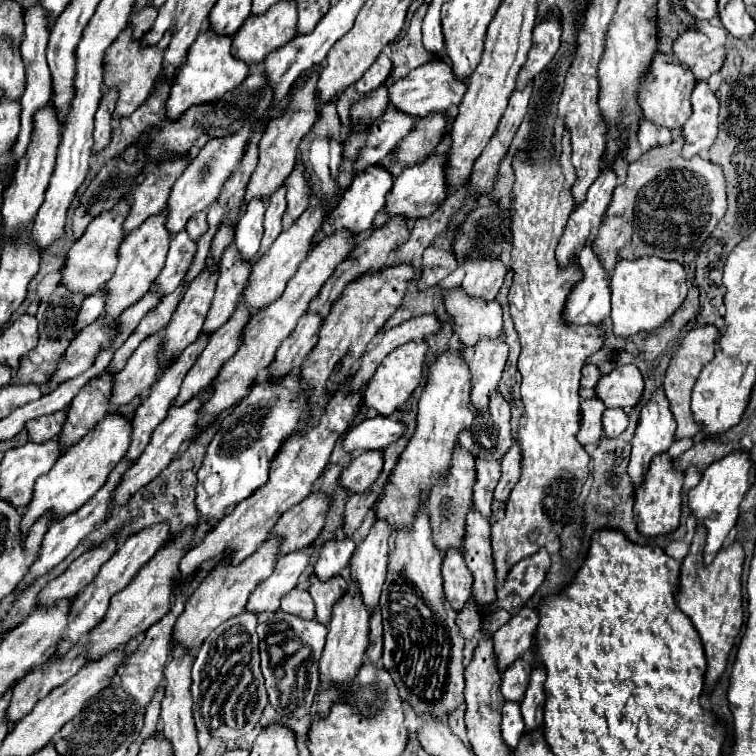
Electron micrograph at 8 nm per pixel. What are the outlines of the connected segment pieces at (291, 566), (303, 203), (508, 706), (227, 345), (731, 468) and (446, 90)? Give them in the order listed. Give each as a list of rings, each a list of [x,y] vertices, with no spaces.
[[[308,549],[280,557],[274,565],[272,575],[260,587],[256,587],[256,591],[252,591],[246,603],[246,611],[258,615],[262,611],[280,609],[280,599],[296,587],[298,577],[308,565],[308,561],[310,561]]]
[[[298,163],[294,167],[294,171],[290,173],[290,177],[286,179],[286,187],[288,187],[288,193],[286,193],[286,199],[288,199],[288,209],[282,217],[282,227],[288,229],[306,209],[308,209],[308,187],[304,187],[304,175],[300,175],[300,167],[304,167],[302,163]]]
[[[504,703],[502,709],[502,739],[514,751],[520,737],[524,733],[524,721],[520,719],[520,705],[518,703]]]
[[[240,301],[232,319],[228,319],[228,323],[224,323],[218,331],[214,331],[210,335],[206,349],[202,351],[198,361],[192,365],[192,369],[186,373],[180,393],[172,401],[172,405],[176,405],[176,407],[184,405],[190,399],[198,397],[204,391],[204,387],[212,385],[220,367],[228,361],[230,355],[236,353],[236,347],[240,345],[240,333],[246,323],[248,323],[248,311],[246,311],[244,303]]]
[[[734,451],[724,459],[712,463],[704,473],[700,483],[688,491],[688,509],[696,517],[696,525],[706,529],[706,545],[704,545],[704,563],[712,563],[720,545],[724,543],[728,531],[736,525],[738,507],[748,491],[748,471],[750,471],[750,457],[746,451]]]
[[[432,59],[430,63],[412,71],[402,81],[396,81],[388,89],[388,99],[396,111],[402,111],[412,117],[424,117],[424,115],[432,115],[432,113],[444,113],[450,107],[456,107],[462,101],[464,91],[466,91],[466,85],[456,83],[456,79],[452,79],[452,69],[448,67],[448,63],[444,63],[440,59]]]

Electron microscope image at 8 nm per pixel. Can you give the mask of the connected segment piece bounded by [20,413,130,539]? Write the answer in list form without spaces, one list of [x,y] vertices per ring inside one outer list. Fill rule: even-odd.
[[[108,413],[104,421],[100,421],[96,425],[96,429],[92,429],[80,443],[76,443],[74,447],[70,447],[64,455],[60,455],[60,459],[54,463],[52,471],[48,471],[46,475],[40,475],[40,479],[36,479],[34,483],[34,491],[32,491],[32,501],[28,503],[24,515],[22,515],[22,523],[20,523],[20,537],[24,539],[32,527],[32,523],[36,523],[42,515],[50,513],[54,519],[62,519],[66,515],[72,515],[74,511],[78,511],[88,499],[92,499],[92,495],[106,483],[110,471],[116,467],[116,463],[122,461],[124,451],[128,451],[128,419],[124,419],[118,413]]]

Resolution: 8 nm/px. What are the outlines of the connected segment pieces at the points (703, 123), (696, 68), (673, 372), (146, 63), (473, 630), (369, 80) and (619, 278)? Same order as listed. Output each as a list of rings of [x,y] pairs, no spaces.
[[[696,81],[692,91],[692,115],[682,127],[684,133],[684,157],[698,155],[716,139],[718,133],[718,99],[708,87],[708,81]]]
[[[688,29],[676,37],[674,55],[690,67],[696,79],[708,79],[712,73],[722,69],[726,49],[722,45],[714,47],[704,33]]]
[[[702,325],[702,327],[694,327],[690,333],[684,335],[684,339],[680,341],[668,369],[666,369],[666,377],[664,377],[664,391],[666,397],[670,401],[670,411],[678,423],[676,427],[676,439],[684,439],[684,437],[696,437],[696,433],[700,431],[700,425],[694,423],[692,419],[692,411],[690,411],[690,393],[692,387],[702,371],[702,367],[706,363],[710,363],[714,359],[714,343],[720,337],[720,331],[714,325]]]
[[[126,27],[118,35],[118,39],[108,47],[108,51],[104,53],[104,91],[108,89],[118,91],[116,109],[112,113],[114,119],[134,113],[146,101],[146,97],[154,89],[158,73],[162,71],[162,55],[164,55],[164,47],[168,47],[168,39],[170,33],[166,33],[164,39],[152,47],[140,47],[140,41],[134,41],[130,27]]]
[[[470,597],[466,607],[458,613],[458,627],[460,627],[460,633],[466,637],[466,639],[472,639],[478,631],[480,631],[480,625],[482,625],[482,619],[480,619],[480,607],[476,605],[476,601]]]
[[[382,53],[382,55],[376,59],[376,63],[370,67],[368,75],[364,75],[358,83],[355,83],[354,87],[356,91],[358,91],[358,93],[370,93],[370,91],[378,89],[378,87],[388,79],[390,71],[392,71],[392,61]]]
[[[648,255],[634,261],[618,257],[616,269],[610,281],[612,289],[612,323],[614,333],[622,337],[636,335],[640,331],[658,329],[684,301],[686,297],[686,271],[678,261],[664,261]]]

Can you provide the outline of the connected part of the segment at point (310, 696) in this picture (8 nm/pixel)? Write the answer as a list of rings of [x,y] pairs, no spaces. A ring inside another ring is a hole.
[[[296,587],[292,593],[288,593],[282,599],[282,611],[274,613],[268,621],[258,625],[262,675],[264,675],[264,685],[268,691],[268,701],[272,703],[272,707],[284,717],[302,719],[308,715],[314,703],[316,689],[320,685],[318,661],[324,649],[326,627],[314,619],[316,617],[314,603],[308,591],[304,589]],[[304,619],[312,619],[312,621],[304,621]]]

